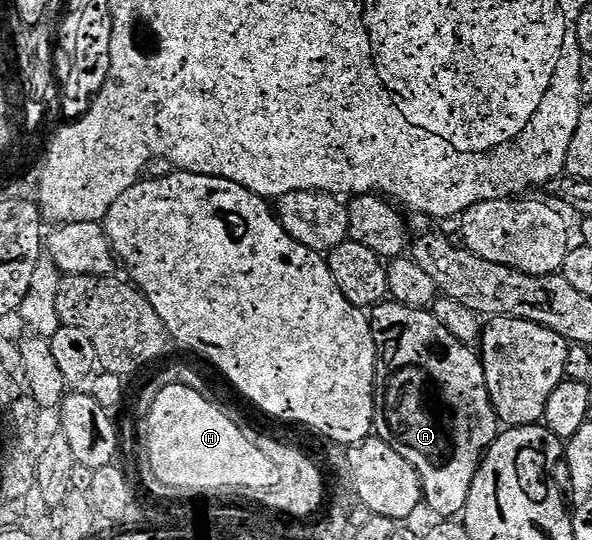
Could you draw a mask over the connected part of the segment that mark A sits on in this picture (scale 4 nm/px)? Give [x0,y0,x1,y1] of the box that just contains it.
[370,303,501,519]

